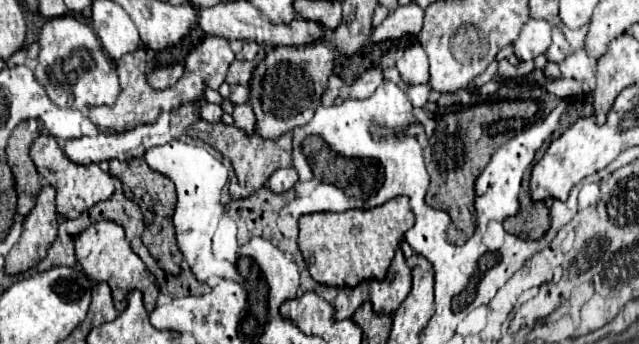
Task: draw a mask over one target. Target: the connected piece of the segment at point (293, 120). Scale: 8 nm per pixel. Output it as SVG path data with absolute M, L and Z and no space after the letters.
M312 43L304 49L276 47L256 67L250 81L250 107L256 115L256 133L264 139L278 139L294 127L306 125L328 85L334 67L334 51L326 43Z

